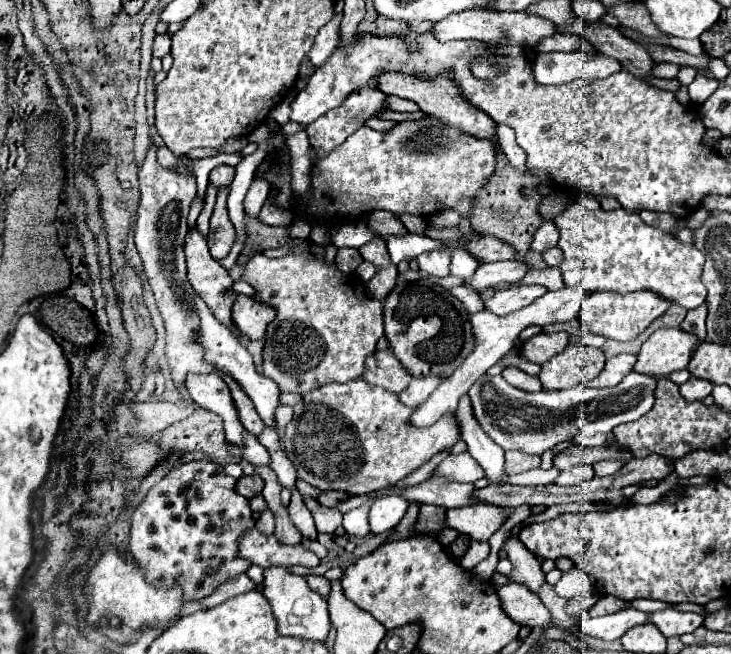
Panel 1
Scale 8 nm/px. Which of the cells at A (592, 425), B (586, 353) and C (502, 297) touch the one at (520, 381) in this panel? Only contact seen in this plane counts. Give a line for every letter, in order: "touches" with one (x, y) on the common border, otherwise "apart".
A: touches (518, 387)
B: touches (540, 381)
C: apart

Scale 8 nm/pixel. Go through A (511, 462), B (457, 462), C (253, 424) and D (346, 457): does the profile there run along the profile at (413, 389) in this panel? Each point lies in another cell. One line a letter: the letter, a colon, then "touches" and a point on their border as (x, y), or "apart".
A: apart
B: apart
C: apart
D: touches (404, 404)

